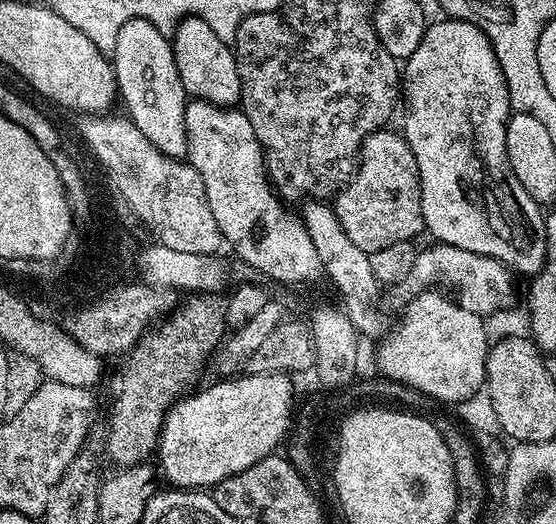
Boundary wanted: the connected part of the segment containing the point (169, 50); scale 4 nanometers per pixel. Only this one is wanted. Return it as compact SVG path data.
M133 17L120 27L120 35L116 35L116 47L112 54L112 64L116 83L118 84L118 96L121 104L126 104L125 116L164 155L179 159L186 157L186 106L188 94L184 91L184 83L180 83L180 71L176 71L176 59L171 38L159 31L148 19Z

